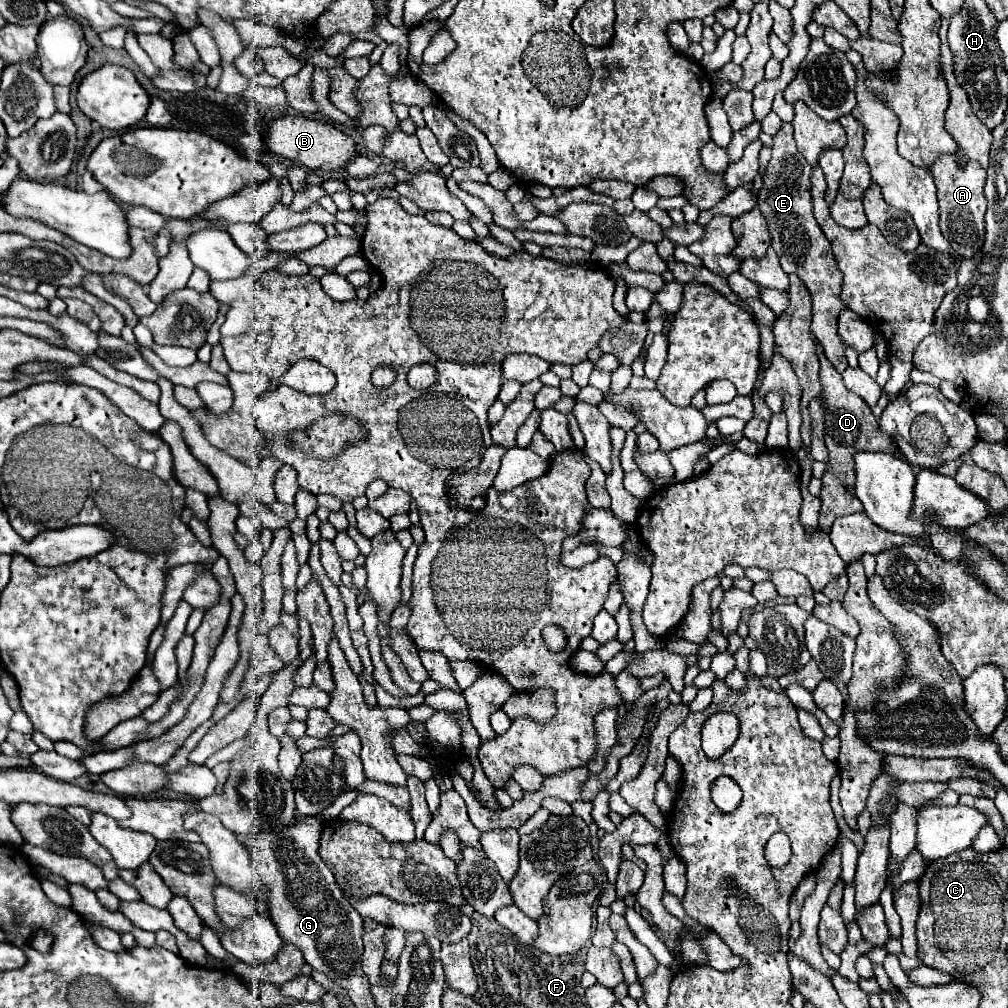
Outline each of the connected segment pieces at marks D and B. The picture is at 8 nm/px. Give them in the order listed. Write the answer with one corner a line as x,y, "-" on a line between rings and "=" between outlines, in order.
817,346
819,358
819,382
821,382
821,404
825,408
825,446
829,450
827,468
823,472
823,488
821,488
821,512
819,512
819,528
829,534
829,526
837,516
863,512
863,504
855,496
855,472
853,472
853,454
855,452
889,452
899,456
895,440
879,430
879,422
873,416
871,408
851,390
845,388
841,374
831,366
825,358
823,348
=
285,116
273,120
265,142
271,152
319,172
337,172
357,156
357,144
351,136
337,130
333,124
317,122
307,116

